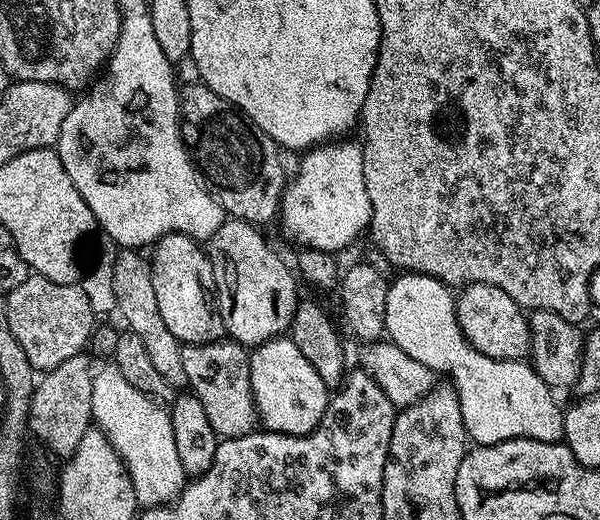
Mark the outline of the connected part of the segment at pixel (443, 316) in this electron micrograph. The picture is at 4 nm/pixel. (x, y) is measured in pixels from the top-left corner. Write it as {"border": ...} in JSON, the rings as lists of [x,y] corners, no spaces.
{"border":[[[402,272],[397,276],[398,279],[390,282],[388,292],[385,337],[404,352],[408,352],[412,360],[420,360],[420,364],[424,364],[429,370],[439,375],[450,374],[449,381],[454,391],[458,393],[460,412],[464,416],[464,428],[471,443],[491,446],[513,438],[531,438],[541,442],[562,442],[565,439],[563,407],[561,405],[558,407],[554,403],[555,391],[534,371],[529,361],[509,362],[499,358],[489,358],[484,356],[484,352],[472,348],[472,344],[462,335],[462,329],[458,323],[456,298],[451,287],[446,283],[430,274]]]}

